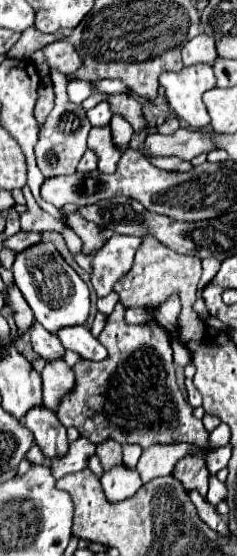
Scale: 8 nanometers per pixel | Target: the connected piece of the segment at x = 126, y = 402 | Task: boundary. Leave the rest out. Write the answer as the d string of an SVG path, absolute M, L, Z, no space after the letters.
M117 302L115 310L107 316L107 324L99 334L99 342L107 348L109 356L101 362L79 360L73 366L75 386L59 400L57 416L69 428L75 426L81 436L99 444L107 438L147 448L155 442L193 442L201 448L207 446L207 432L191 414L191 406L183 398L177 382L171 356L169 334L159 322L127 324L125 306Z

